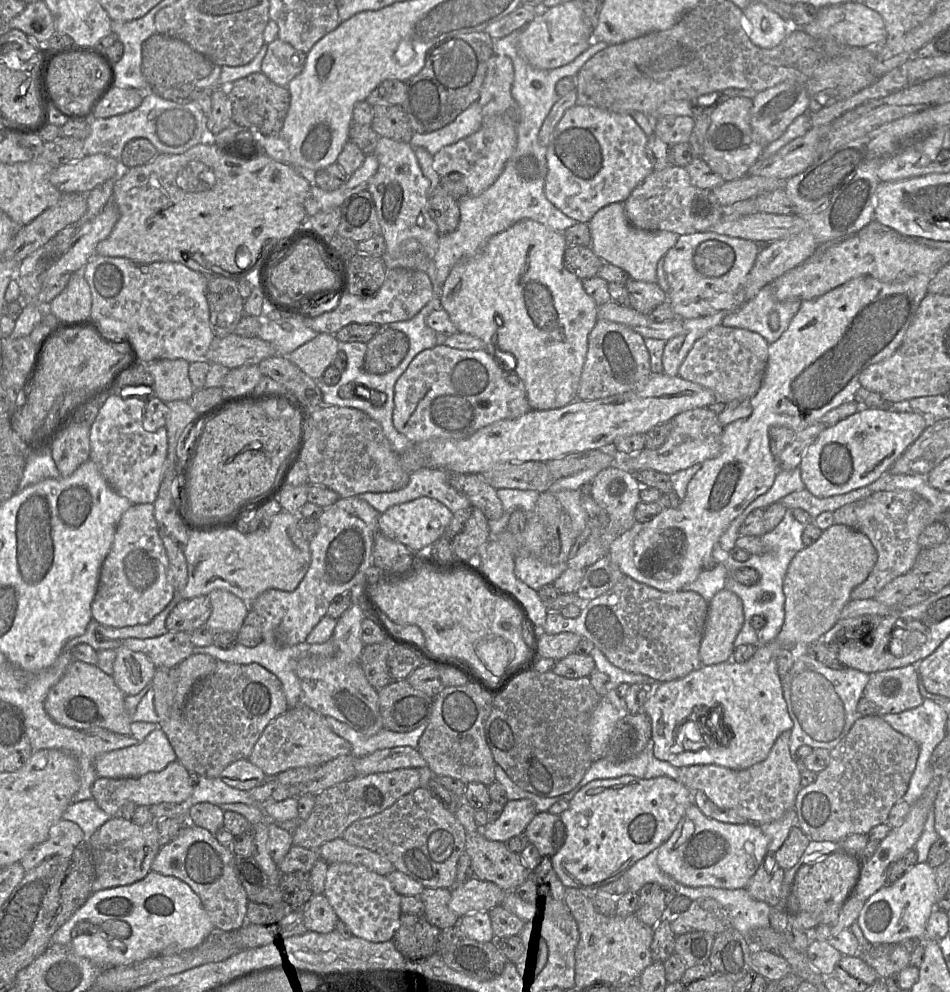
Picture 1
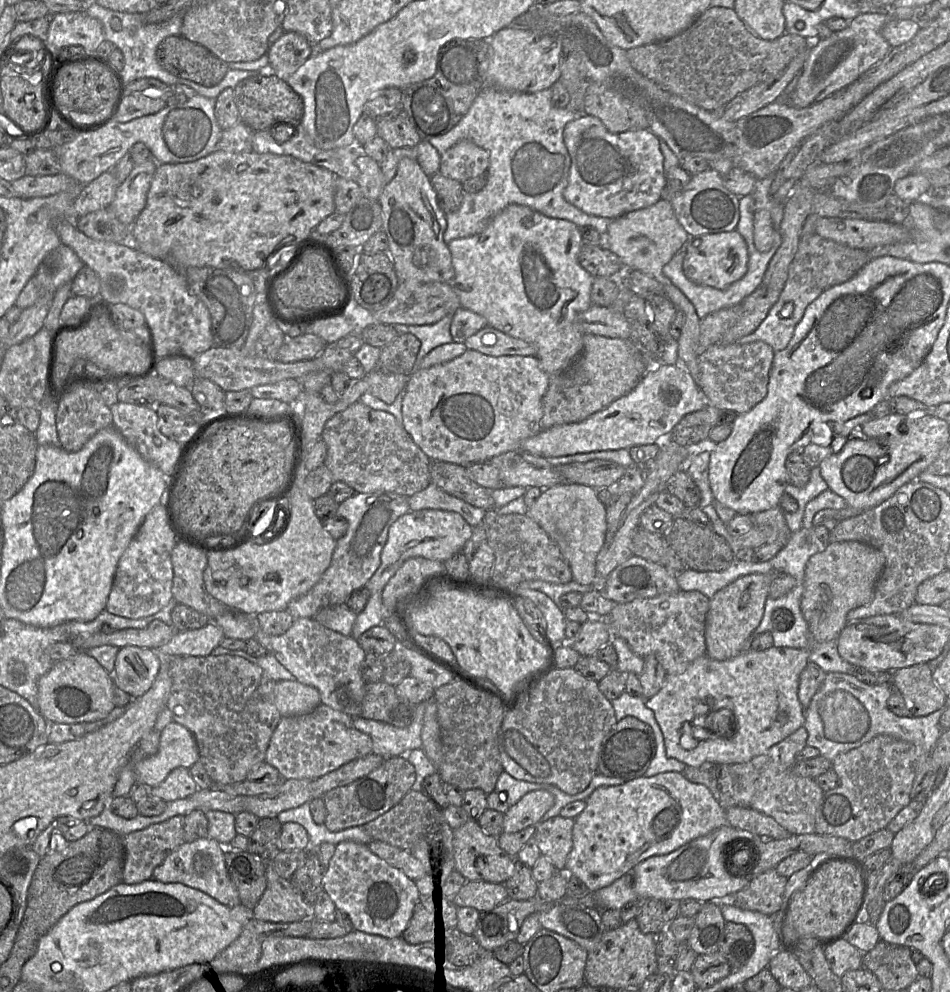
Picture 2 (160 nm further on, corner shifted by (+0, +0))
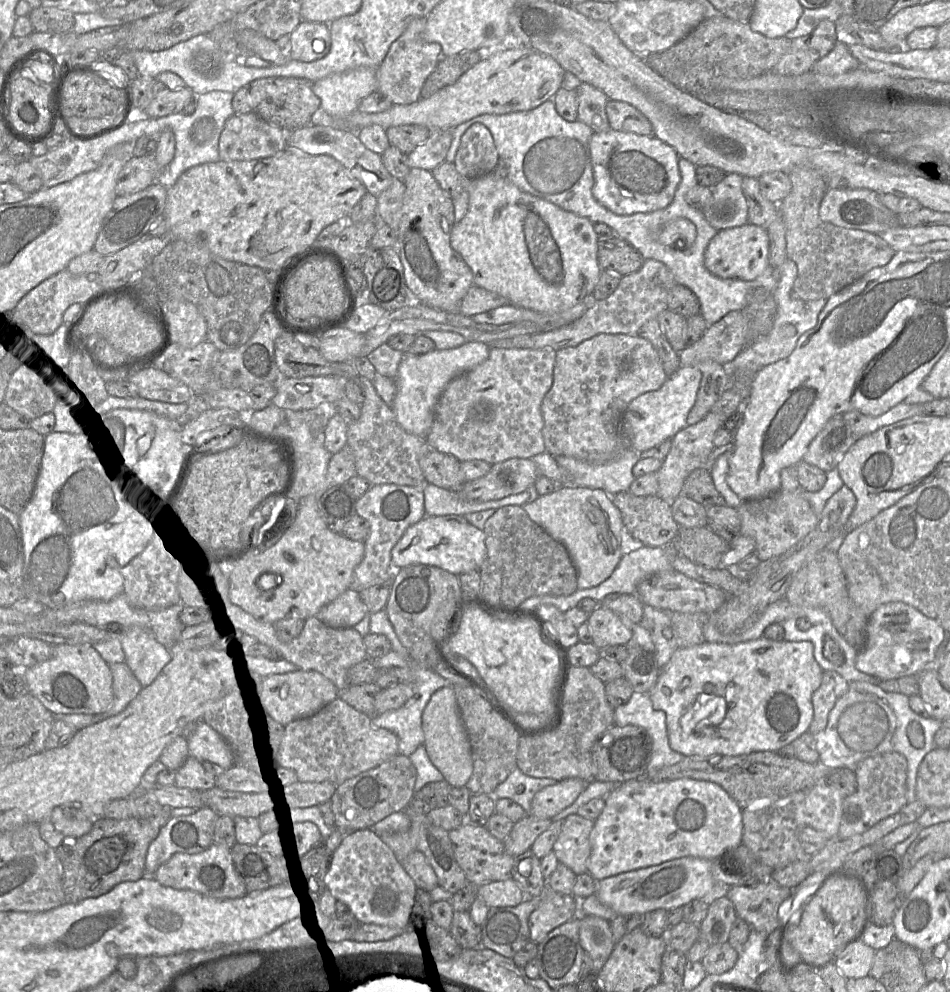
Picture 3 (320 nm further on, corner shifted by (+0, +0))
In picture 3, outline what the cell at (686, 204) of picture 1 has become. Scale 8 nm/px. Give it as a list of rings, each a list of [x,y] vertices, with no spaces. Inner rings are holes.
[[[726,173],[725,177],[711,188],[712,197],[709,204],[702,210],[707,222],[717,231],[740,227],[748,224],[748,206],[742,191],[743,176]]]

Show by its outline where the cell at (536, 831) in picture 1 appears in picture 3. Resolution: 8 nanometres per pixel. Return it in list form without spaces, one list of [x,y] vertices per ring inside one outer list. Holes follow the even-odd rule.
[[[570,814],[563,819],[560,835],[553,845],[552,851],[558,861],[576,875],[588,872],[590,834],[593,827],[594,821],[578,814]]]

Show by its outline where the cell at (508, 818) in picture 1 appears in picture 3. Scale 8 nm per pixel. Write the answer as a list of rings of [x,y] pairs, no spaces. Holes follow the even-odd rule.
[[[568,778],[538,791],[527,815],[538,819],[552,819],[575,802],[589,782],[580,778]]]

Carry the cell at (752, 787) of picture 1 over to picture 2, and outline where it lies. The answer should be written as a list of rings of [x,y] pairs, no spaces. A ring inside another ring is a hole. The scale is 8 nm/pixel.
[[[801,726],[762,755],[748,762],[731,765],[732,773],[739,778],[749,778],[754,784],[754,798],[750,808],[773,818],[793,835],[815,833],[816,812],[824,793],[815,779],[793,773],[799,753],[807,746],[807,736],[806,728]]]

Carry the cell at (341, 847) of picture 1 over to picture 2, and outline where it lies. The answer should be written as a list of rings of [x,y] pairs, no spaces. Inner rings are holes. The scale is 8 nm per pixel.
[[[373,841],[367,845],[374,854],[390,865],[400,869],[413,881],[424,877],[422,864],[409,852],[382,841]]]

